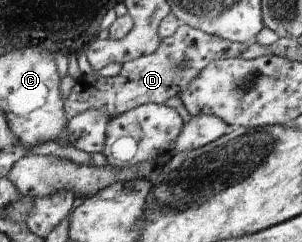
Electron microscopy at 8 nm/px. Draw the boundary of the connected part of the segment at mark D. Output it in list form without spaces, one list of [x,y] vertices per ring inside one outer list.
[[[183,23],[175,35],[162,38],[155,53],[122,64],[122,70],[116,76],[103,77],[96,73],[81,75],[65,102],[69,122],[81,113],[88,114],[91,109],[101,109],[115,118],[143,104],[163,104],[167,99],[185,93],[189,85],[201,75],[201,71],[212,63],[239,58],[246,49],[245,45],[249,48],[250,43],[226,40]]]

